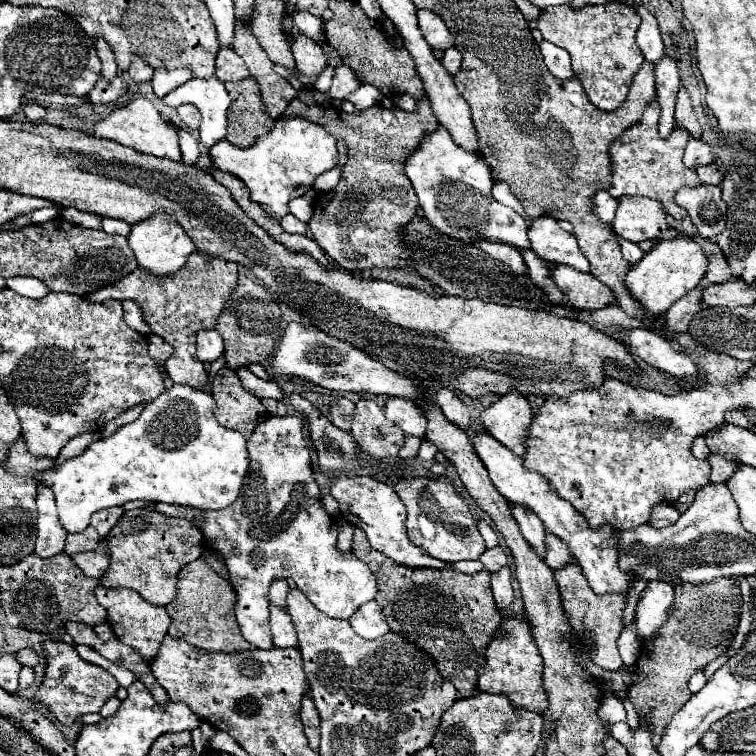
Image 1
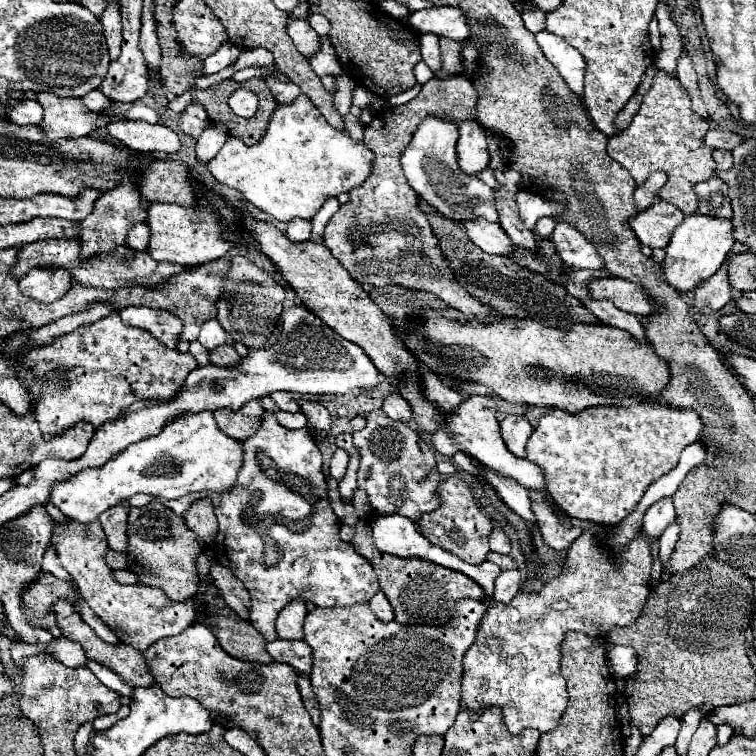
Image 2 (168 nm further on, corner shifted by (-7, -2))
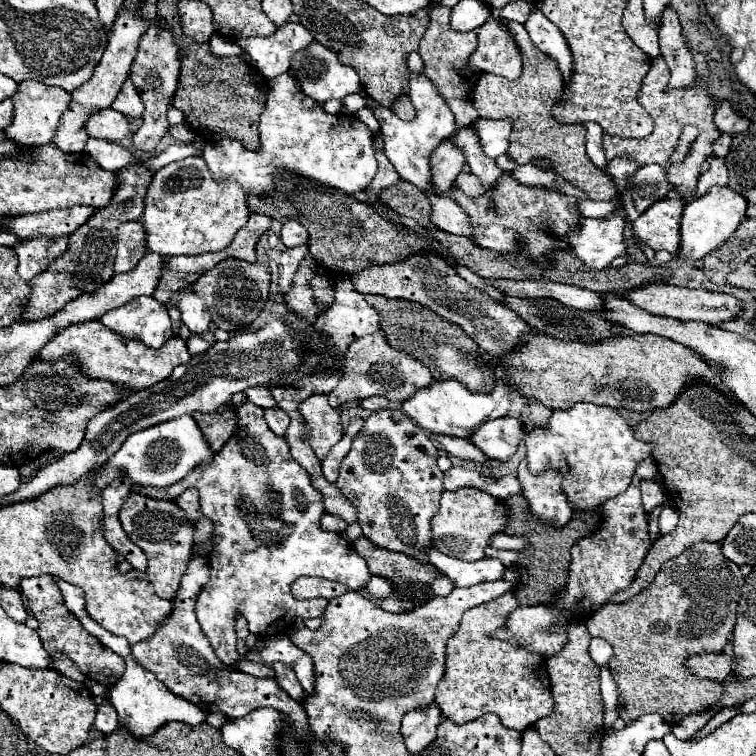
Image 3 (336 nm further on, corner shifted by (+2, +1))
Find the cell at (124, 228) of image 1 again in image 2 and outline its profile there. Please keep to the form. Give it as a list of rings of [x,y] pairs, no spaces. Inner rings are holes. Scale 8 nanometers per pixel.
[[[140,222],[138,226],[132,226],[132,228],[128,230],[126,244],[128,244],[130,248],[142,252],[142,250],[146,250],[146,246],[148,246],[148,236],[150,236],[150,230],[148,230],[146,222]]]

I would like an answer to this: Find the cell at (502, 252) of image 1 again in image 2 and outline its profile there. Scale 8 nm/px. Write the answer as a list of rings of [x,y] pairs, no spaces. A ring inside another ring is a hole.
[[[474,218],[464,224],[468,238],[484,252],[488,254],[500,254],[510,256],[514,252],[514,244],[510,236],[502,230],[500,224],[486,222],[484,218]]]

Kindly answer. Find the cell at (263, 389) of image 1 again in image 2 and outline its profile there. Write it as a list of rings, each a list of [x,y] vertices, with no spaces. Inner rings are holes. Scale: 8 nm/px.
[[[224,344],[224,346],[210,352],[210,360],[212,360],[212,364],[222,366],[222,368],[234,368],[240,364],[240,354],[236,352],[234,346]]]

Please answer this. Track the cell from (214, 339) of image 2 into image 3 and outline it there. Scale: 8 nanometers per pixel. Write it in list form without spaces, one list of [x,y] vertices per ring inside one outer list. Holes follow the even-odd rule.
[[[179,293],[175,299],[175,307],[181,313],[181,321],[189,327],[191,333],[205,333],[211,323],[211,315],[207,305],[195,293]]]

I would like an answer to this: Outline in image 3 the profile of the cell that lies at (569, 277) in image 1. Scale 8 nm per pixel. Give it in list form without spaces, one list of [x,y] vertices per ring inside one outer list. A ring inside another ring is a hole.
[[[651,283],[647,287],[633,289],[629,293],[629,299],[637,307],[643,307],[657,315],[667,315],[667,317],[675,317],[675,319],[695,319],[695,321],[705,321],[711,325],[721,325],[723,321],[731,321],[743,309],[743,301],[735,299],[733,295],[707,291],[707,289],[683,289],[683,287],[675,287],[675,285],[667,285],[667,283],[663,283],[663,285]]]

